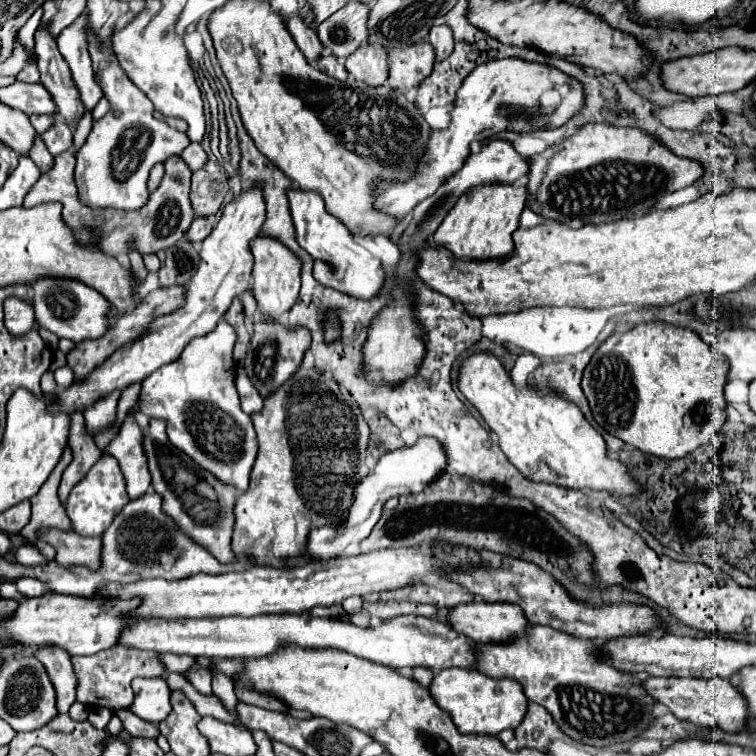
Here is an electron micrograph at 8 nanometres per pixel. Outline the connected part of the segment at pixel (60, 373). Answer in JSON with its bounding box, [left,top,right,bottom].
[55,365,73,389]

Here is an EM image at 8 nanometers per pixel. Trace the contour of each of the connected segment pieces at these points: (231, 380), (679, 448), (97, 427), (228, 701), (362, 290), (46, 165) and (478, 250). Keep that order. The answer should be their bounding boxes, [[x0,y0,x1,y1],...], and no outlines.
[[137,319,257,493],[581,321,727,459],[85,391,121,439],[212,668,237,713],[287,189,383,299],[31,137,53,173],[433,185,527,261]]

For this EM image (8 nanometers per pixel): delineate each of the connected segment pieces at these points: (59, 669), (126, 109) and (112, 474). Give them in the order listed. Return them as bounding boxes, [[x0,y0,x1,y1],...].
[[35,647,77,713],[75,29,191,211],[67,455,129,537]]

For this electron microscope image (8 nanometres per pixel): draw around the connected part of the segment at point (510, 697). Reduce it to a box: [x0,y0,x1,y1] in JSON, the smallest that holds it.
[429,667,527,735]

